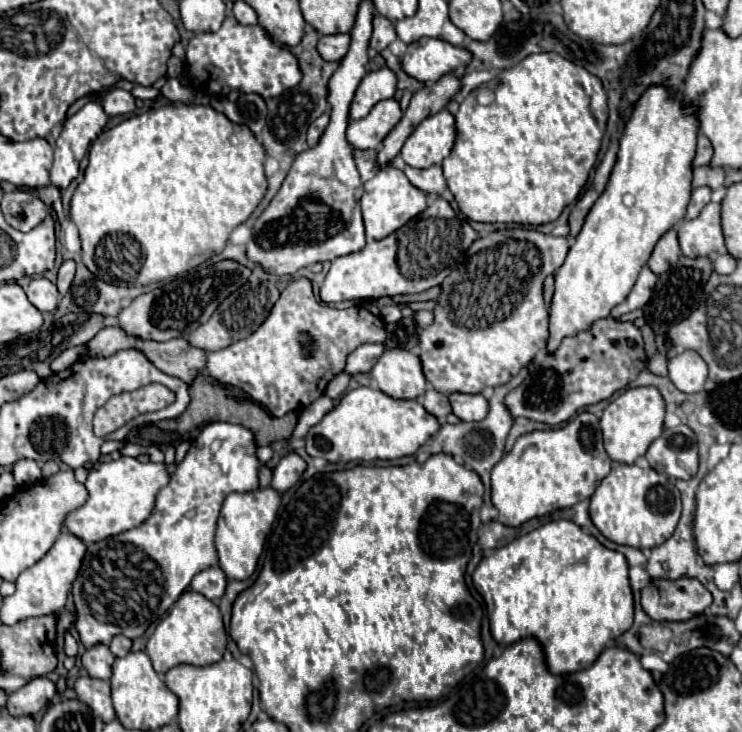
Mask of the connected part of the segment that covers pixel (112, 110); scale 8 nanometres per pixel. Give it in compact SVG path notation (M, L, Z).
M113 89L103 99L103 109L107 115L125 115L135 111L135 97L125 89Z

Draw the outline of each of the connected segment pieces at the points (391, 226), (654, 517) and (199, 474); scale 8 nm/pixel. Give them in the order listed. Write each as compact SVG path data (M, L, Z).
M353 149L353 157L355 157L355 165L359 169L362 183L365 184L361 197L361 209L363 209L365 235L369 239L383 239L383 237L391 235L393 231L397 231L399 227L403 227L409 219L413 219L415 215L425 211L427 193L423 193L421 189L411 185L411 181L405 177L403 171L399 171L391 165L383 167L383 169L375 167L373 151L355 151Z
M617 465L593 493L589 513L595 527L607 539L637 549L657 547L669 539L677 527L681 495L665 473L657 473L651 467L641 469L637 465Z
M233 423L205 425L199 437L193 441L191 449L187 451L185 459L177 465L177 471L171 475L171 481L159 491L153 515L141 527L129 529L99 543L91 543L87 547L81 571L73 583L73 599L77 611L75 629L85 649L95 647L97 643L109 645L111 639L119 633L129 639L141 637L155 619L159 621L171 609L171 605L189 587L191 579L199 571L217 565L213 535L223 499L233 491L249 493L259 487L257 473L261 463L255 455L255 449L257 447L253 433L241 425Z

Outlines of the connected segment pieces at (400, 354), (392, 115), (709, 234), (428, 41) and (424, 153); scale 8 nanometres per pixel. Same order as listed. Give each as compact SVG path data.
M387 349L371 369L371 379L393 399L419 399L427 387L421 361L403 349Z
M395 99L379 101L367 117L349 121L347 141L355 149L373 149L377 151L385 139L385 135L399 123L401 109Z
M707 203L699 217L687 219L677 227L679 247L685 257L709 257L725 247L721 233L721 205Z
M421 37L407 47L403 69L419 81L437 81L447 73L463 69L471 57L471 51L465 47L455 47L443 39Z
M441 109L437 115L423 119L407 137L401 157L417 169L441 165L455 143L455 135L455 117L447 109Z

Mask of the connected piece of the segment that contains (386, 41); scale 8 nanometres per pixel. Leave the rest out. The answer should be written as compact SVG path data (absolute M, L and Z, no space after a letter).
M373 15L373 35L369 39L369 47L375 51L383 51L397 39L395 25L383 15Z

